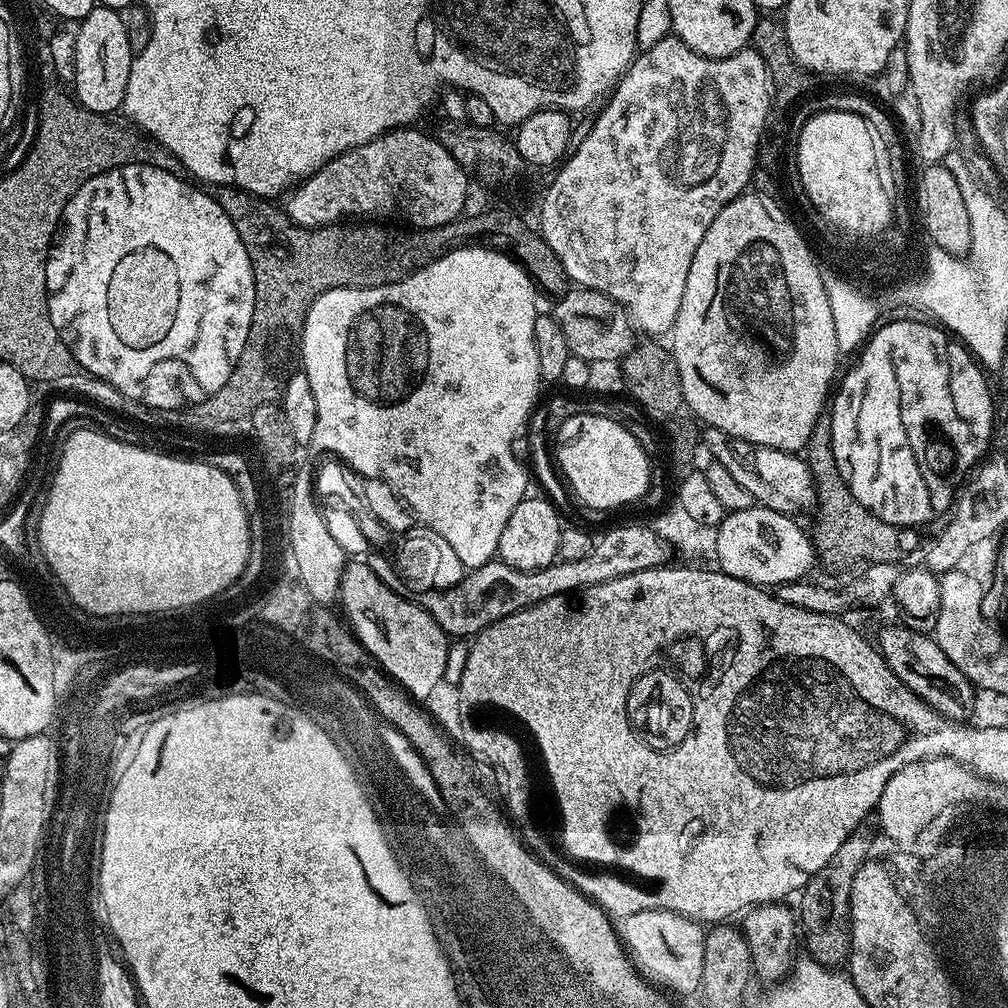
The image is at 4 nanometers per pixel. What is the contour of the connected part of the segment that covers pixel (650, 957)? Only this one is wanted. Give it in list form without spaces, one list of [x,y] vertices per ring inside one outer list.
[[[666,909],[642,910],[641,913],[621,919],[618,933],[636,968],[653,985],[677,994],[695,993],[699,989],[705,929],[697,921]]]

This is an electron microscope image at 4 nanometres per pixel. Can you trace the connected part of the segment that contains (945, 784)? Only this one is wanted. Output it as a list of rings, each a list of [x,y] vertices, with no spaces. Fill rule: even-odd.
[[[952,757],[916,758],[909,766],[904,766],[902,770],[893,772],[890,782],[883,788],[876,807],[876,816],[883,835],[885,832],[906,854],[926,856],[926,858],[933,857],[935,851],[940,848],[941,836],[951,829],[950,810],[952,810],[952,804],[964,796],[966,778],[969,774],[968,769]]]

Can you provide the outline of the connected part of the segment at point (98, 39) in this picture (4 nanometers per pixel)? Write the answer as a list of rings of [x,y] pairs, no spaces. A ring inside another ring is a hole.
[[[97,6],[80,21],[78,50],[76,51],[76,79],[74,95],[83,108],[101,114],[120,112],[126,94],[126,82],[130,82],[130,70],[134,59],[134,47],[128,37],[128,28],[115,8]]]

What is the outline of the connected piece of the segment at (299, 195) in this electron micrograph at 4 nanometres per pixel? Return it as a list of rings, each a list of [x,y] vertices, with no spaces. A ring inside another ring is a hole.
[[[416,126],[393,128],[391,132],[383,132],[378,138],[360,144],[349,152],[343,152],[322,165],[307,180],[301,180],[291,189],[292,197],[286,203],[286,211],[290,219],[301,228],[323,228],[326,224],[352,218],[348,216],[364,216],[360,218],[379,218],[384,222],[396,220],[392,222],[403,222],[413,229],[423,230],[448,224],[465,211],[468,180],[470,181],[469,173],[443,148],[435,135],[428,133],[427,136],[426,133],[419,132]]]

